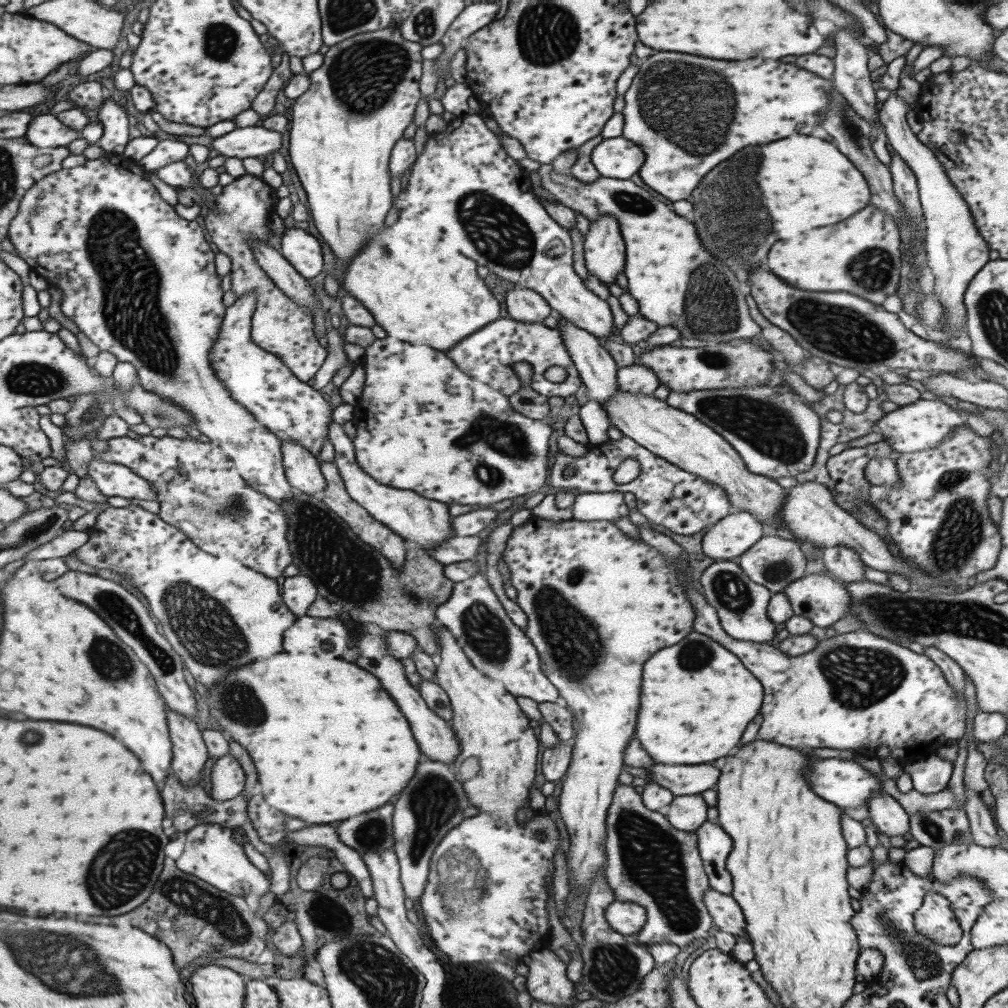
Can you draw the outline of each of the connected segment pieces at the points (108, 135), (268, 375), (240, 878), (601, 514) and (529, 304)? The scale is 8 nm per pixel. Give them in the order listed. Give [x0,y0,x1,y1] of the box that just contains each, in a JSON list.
[[96,97,133,155],[209,291,332,456],[174,824,270,898],[570,492,628,521],[505,286,552,323]]

